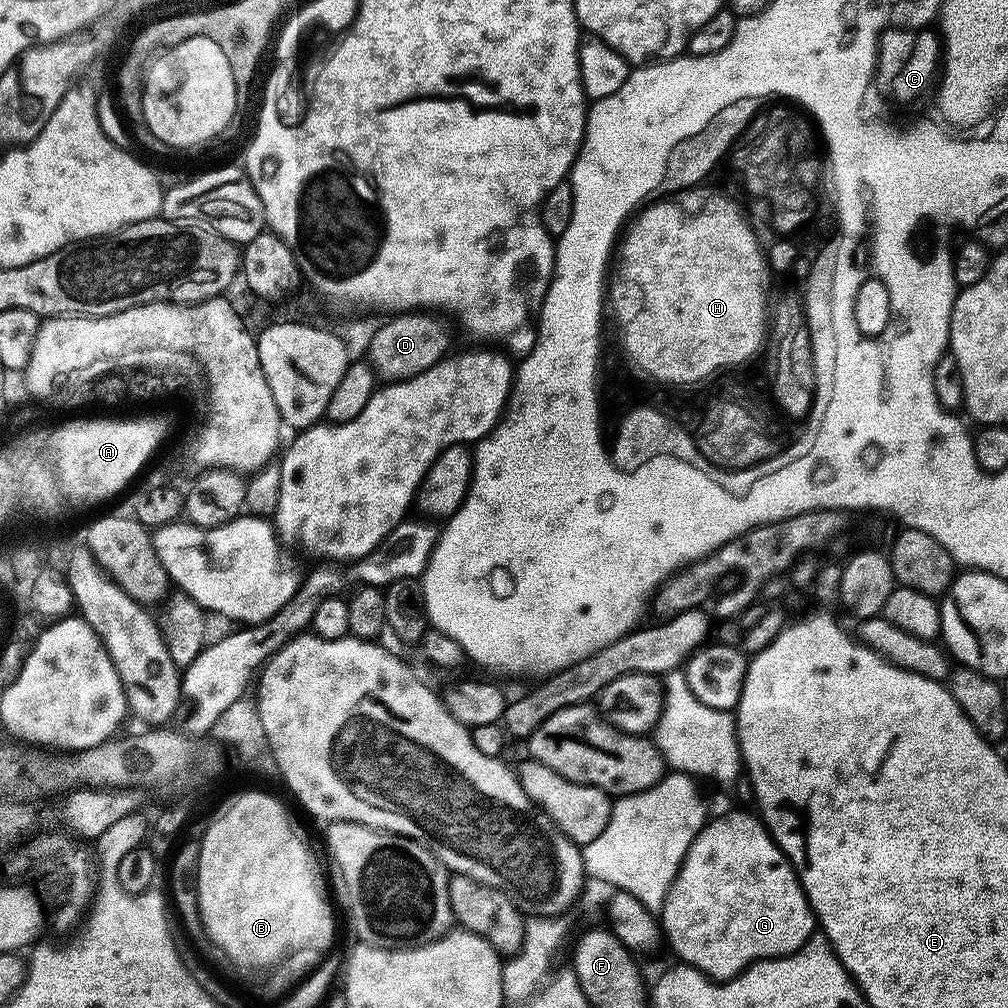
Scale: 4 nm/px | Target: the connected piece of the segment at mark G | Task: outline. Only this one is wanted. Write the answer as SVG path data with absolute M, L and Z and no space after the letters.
M728 812L725 816L718 817L717 820L712 818L705 823L702 831L694 838L684 859L684 865L680 867L675 882L672 883L672 887L668 889L668 895L664 898L664 907L658 913L658 923L662 929L663 939L668 939L673 954L680 959L677 961L689 968L697 968L699 972L703 972L705 976L717 982L732 980L749 964L755 964L758 960L771 960L778 956L792 955L812 937L818 928L816 916L812 912L812 907L808 905L808 899L800 884L800 878L796 875L796 869L788 860L787 854L772 839L772 835L764 826L763 819L753 816L748 812Z

